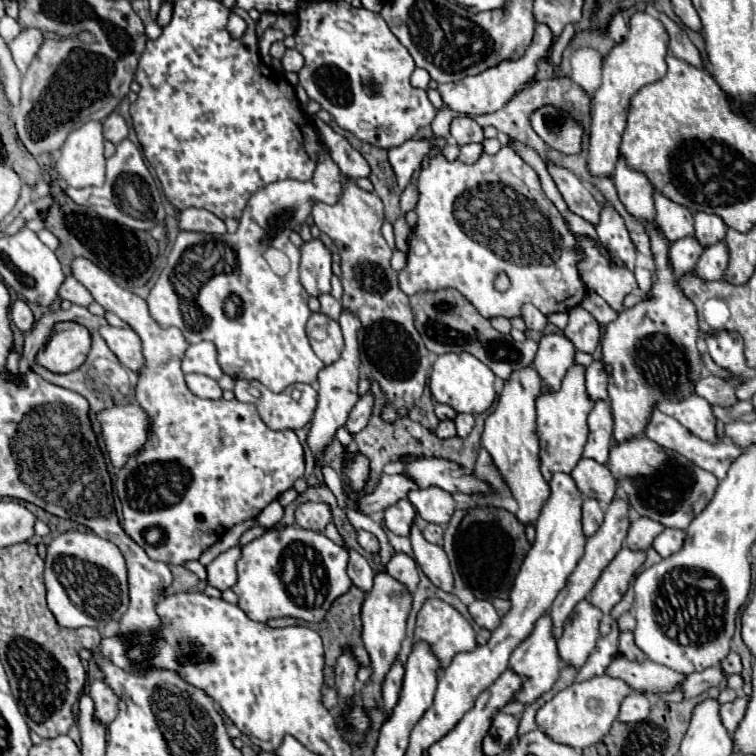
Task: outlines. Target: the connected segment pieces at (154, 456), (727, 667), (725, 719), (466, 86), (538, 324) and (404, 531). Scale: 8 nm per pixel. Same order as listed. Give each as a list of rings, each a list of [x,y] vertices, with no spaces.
[[[74,259],[72,275],[92,293],[94,301],[98,301],[106,311],[116,313],[142,341],[146,363],[138,371],[136,401],[150,417],[150,429],[144,447],[136,453],[136,457],[132,455],[116,473],[116,491],[122,501],[124,513],[124,533],[134,539],[154,561],[162,561],[168,565],[198,561],[200,555],[210,545],[220,541],[226,531],[246,519],[258,517],[268,503],[276,501],[286,489],[294,485],[296,479],[304,475],[302,443],[290,429],[268,429],[260,419],[256,405],[252,403],[240,403],[238,399],[208,401],[196,397],[186,387],[184,373],[180,369],[188,343],[178,327],[160,327],[152,319],[148,303],[140,295],[122,289],[108,273],[104,273],[88,259]]]
[[[730,651],[730,653],[726,655],[726,659],[720,663],[720,667],[722,667],[722,671],[728,673],[728,675],[732,675],[732,673],[740,673],[740,671],[742,671],[740,655],[738,655],[736,651]]]
[[[738,697],[736,701],[732,703],[724,703],[720,705],[720,719],[726,727],[726,731],[732,735],[738,727],[738,723],[744,719],[744,711],[746,711],[746,705],[748,705],[748,699],[746,697]]]
[[[536,25],[536,33],[534,33],[534,41],[528,47],[528,51],[516,59],[516,61],[502,61],[498,67],[486,69],[484,73],[476,75],[476,77],[466,77],[462,81],[454,81],[454,83],[444,83],[438,85],[438,93],[442,95],[444,107],[456,111],[458,115],[468,115],[468,117],[476,117],[476,115],[484,115],[484,113],[494,113],[498,109],[502,109],[514,93],[520,91],[520,87],[534,75],[538,61],[546,55],[548,47],[552,45],[552,33],[546,25]]]
[[[524,305],[522,307],[522,313],[524,313],[524,323],[526,323],[526,327],[528,329],[532,329],[532,331],[538,331],[538,333],[542,333],[544,331],[544,327],[548,325],[548,319],[546,319],[546,315],[542,315],[534,305]]]
[[[402,499],[384,509],[384,523],[396,535],[408,535],[414,517],[416,517],[416,509],[408,499]]]

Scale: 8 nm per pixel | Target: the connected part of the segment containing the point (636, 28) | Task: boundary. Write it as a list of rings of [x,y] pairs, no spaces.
[[[634,13],[630,19],[628,37],[616,45],[610,55],[604,59],[602,69],[602,85],[598,93],[592,97],[592,123],[590,123],[590,143],[588,143],[588,171],[594,177],[612,177],[614,165],[620,157],[618,147],[622,141],[622,131],[626,123],[628,103],[640,91],[640,87],[648,83],[656,83],[666,75],[666,57],[668,53],[668,35],[664,25],[648,15],[648,13]]]

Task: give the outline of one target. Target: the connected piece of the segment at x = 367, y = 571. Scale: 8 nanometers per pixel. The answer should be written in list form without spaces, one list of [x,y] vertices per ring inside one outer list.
[[[350,549],[350,561],[348,561],[348,577],[352,579],[352,583],[356,587],[360,587],[362,591],[370,591],[372,589],[372,579],[374,573],[368,565],[368,561],[354,549]]]

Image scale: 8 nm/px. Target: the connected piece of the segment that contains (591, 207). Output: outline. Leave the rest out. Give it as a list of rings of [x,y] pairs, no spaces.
[[[548,163],[548,171],[550,171],[556,187],[560,189],[568,209],[596,227],[596,223],[600,221],[602,207],[594,199],[594,195],[582,185],[582,181],[572,171],[562,169],[562,167],[554,165],[554,163]]]

